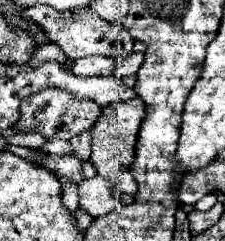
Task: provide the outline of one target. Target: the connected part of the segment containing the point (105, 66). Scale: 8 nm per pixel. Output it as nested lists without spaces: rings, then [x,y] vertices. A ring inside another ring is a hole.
[[[83,57],[73,65],[73,73],[83,77],[107,77],[115,69],[115,61],[111,57]]]

